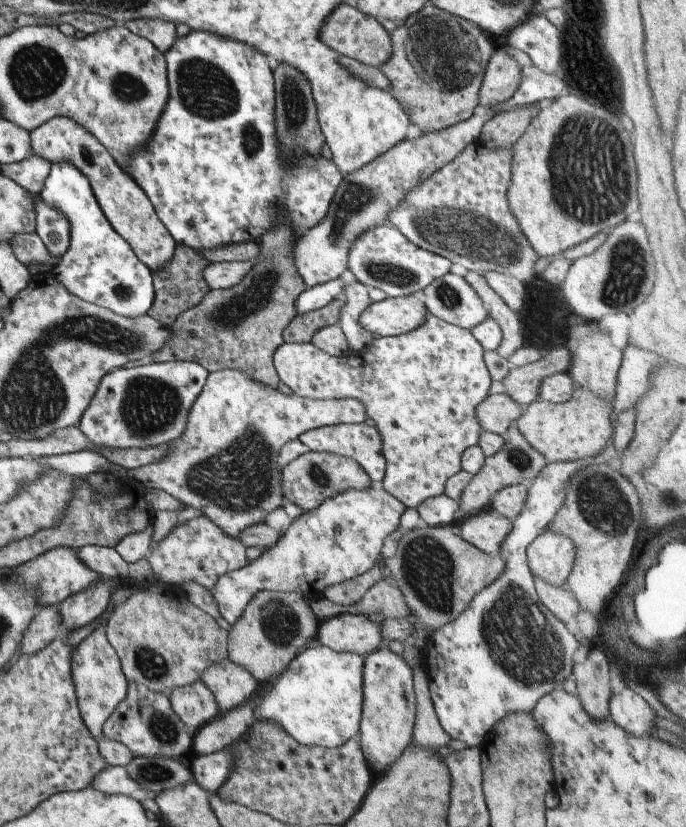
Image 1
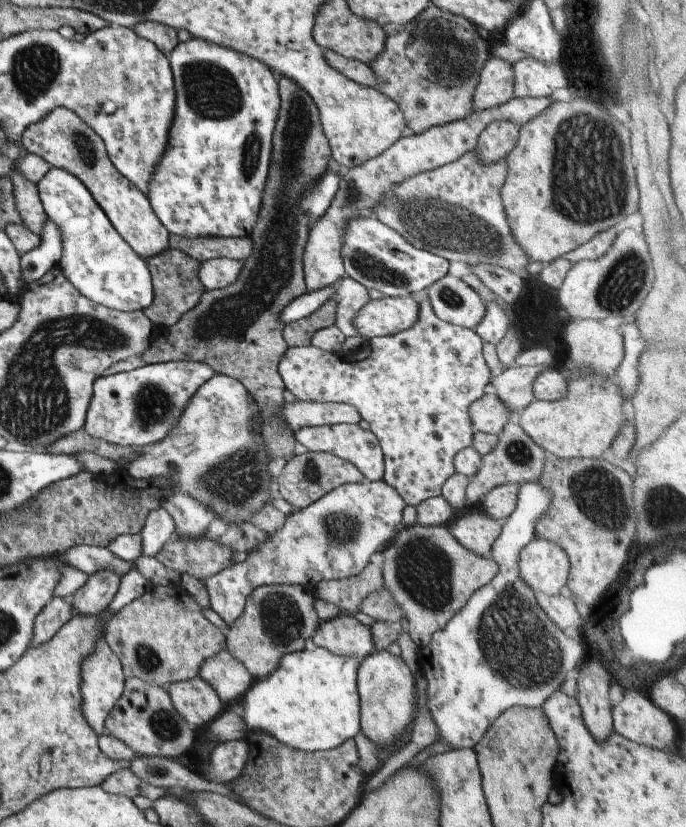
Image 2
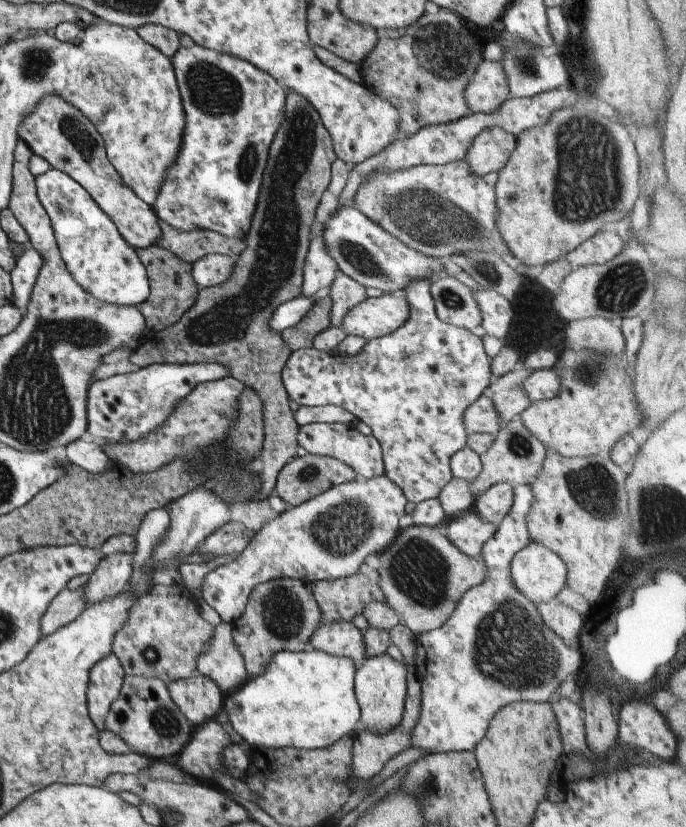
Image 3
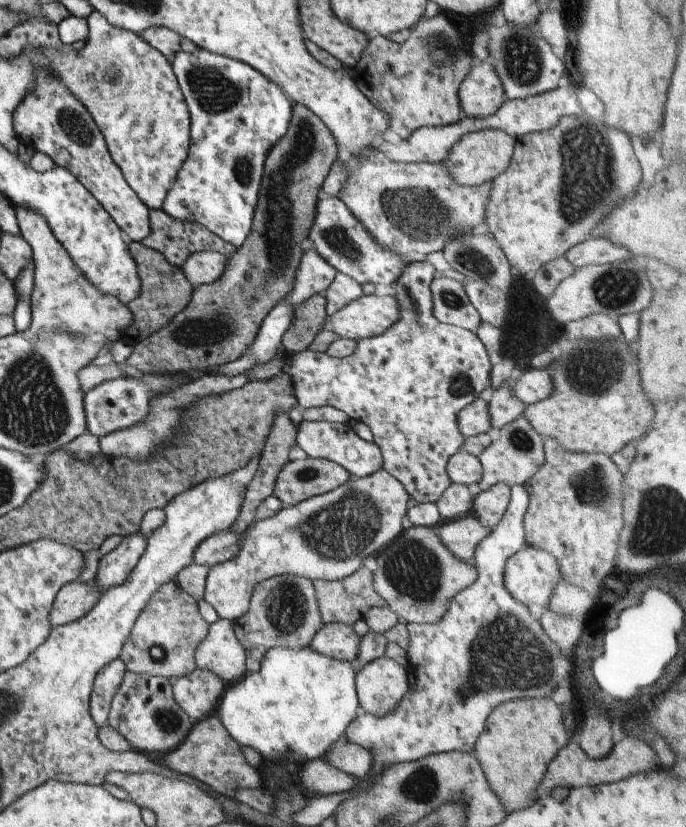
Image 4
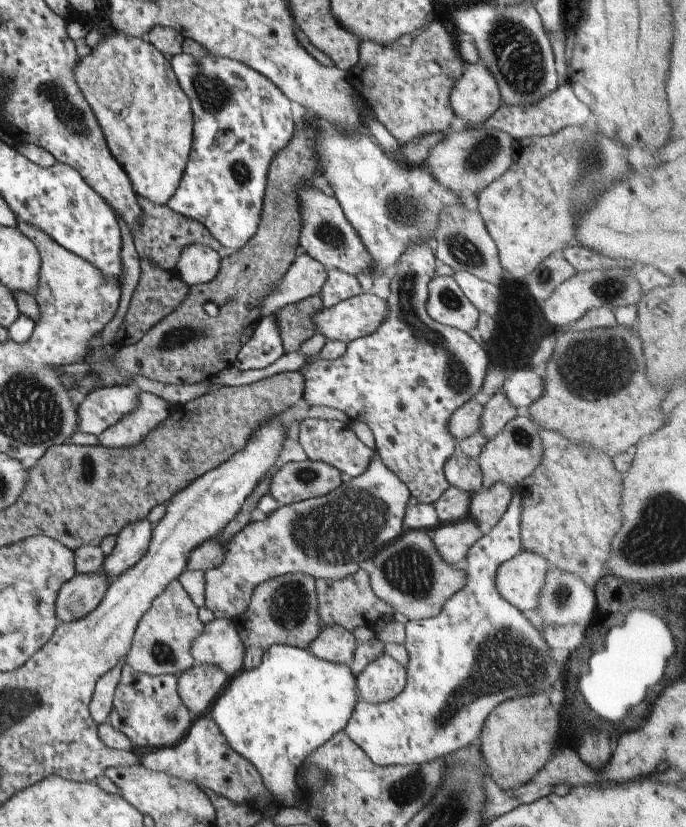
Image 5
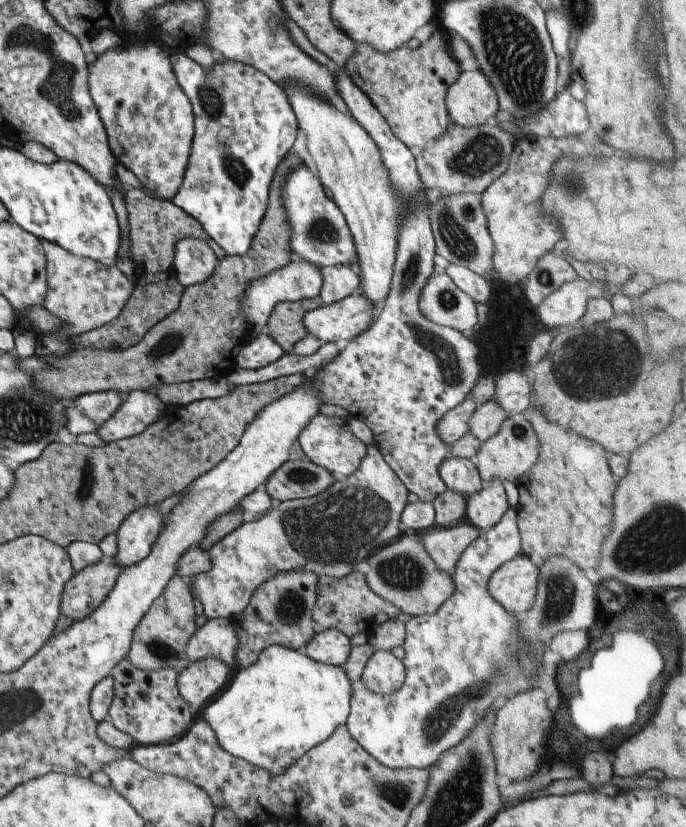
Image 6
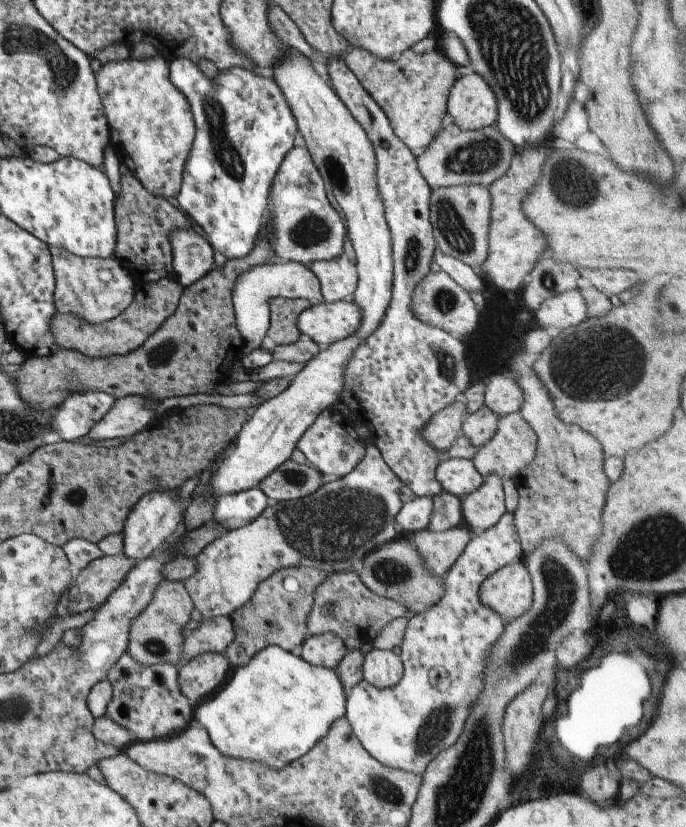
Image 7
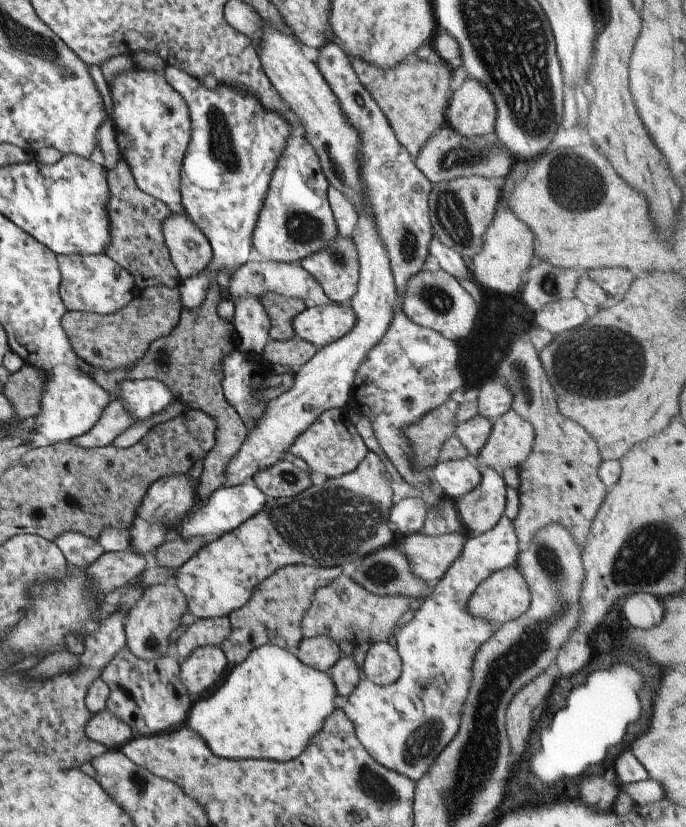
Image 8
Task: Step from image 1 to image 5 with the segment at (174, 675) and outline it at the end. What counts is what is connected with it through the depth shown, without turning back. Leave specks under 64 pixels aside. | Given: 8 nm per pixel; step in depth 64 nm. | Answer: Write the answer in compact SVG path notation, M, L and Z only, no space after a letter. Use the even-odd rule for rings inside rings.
M178 578L169 582L159 594L149 609L141 616L135 626L135 631L125 654L123 663L131 666L135 672L149 675L173 674L181 675L192 668L193 662L189 654L189 644L193 638L201 634L203 624L197 617L197 608L179 584Z

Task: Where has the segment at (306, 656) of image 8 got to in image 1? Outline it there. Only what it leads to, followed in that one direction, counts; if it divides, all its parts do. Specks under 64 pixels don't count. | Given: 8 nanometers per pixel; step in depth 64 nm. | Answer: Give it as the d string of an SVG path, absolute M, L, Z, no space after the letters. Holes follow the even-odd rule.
M341 613L321 621L316 630L314 643L320 646L325 645L335 652L350 652L362 657L383 646L379 624L372 622L365 615L350 613Z

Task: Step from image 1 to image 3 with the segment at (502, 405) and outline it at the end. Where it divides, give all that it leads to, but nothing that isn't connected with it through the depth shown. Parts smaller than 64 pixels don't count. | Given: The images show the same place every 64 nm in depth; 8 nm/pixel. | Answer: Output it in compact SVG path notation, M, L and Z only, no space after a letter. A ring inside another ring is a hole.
M481 395L474 400L462 412L462 421L466 433L489 433L495 434L501 428L500 416L492 403L492 400Z

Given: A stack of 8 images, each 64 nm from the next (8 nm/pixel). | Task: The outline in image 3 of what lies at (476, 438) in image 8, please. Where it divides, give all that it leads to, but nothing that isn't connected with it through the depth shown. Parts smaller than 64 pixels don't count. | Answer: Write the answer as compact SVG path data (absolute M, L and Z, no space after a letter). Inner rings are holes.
M519 365L498 377L491 375L488 384L490 399L500 416L501 425L509 422L515 414L520 414L530 403L522 384L532 372L533 370Z

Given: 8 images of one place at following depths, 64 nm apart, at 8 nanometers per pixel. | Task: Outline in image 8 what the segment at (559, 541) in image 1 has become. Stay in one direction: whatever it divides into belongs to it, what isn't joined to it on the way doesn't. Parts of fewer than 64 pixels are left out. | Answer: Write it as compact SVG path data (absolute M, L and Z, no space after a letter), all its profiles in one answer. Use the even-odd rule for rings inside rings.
M511 564L492 572L475 587L468 600L468 611L500 626L518 619L529 603L528 584L515 564Z

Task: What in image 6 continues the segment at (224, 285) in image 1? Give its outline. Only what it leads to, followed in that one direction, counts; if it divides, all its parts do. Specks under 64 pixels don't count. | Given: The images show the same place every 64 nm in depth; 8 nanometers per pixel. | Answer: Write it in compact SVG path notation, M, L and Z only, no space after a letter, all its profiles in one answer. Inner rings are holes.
M181 238L173 250L170 272L182 287L207 280L217 264L211 248L199 238Z

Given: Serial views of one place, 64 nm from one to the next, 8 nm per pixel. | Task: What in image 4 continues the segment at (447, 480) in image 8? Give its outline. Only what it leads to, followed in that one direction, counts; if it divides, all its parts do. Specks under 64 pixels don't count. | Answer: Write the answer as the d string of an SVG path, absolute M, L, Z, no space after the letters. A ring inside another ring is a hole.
M460 449L447 460L445 472L451 483L474 489L481 478L482 468L473 454Z

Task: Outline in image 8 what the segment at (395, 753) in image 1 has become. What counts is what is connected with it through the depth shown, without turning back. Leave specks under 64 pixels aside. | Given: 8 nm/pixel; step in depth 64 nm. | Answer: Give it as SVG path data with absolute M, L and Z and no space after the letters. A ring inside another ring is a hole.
M387 642L372 643L365 653L361 676L377 686L394 683L401 672L398 652Z

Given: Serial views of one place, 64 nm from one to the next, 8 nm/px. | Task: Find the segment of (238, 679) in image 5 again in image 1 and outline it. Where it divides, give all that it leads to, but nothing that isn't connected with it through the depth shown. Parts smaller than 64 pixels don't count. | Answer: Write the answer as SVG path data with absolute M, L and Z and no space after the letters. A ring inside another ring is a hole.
M315 643L306 646L300 653L297 653L286 666L284 671L279 676L274 677L275 682L272 681L269 689L264 688L264 684L261 685L263 690L261 692L261 698L259 698L259 691L255 697L258 698L258 707L254 710L254 720L261 719L273 721L279 723L285 732L289 733L299 744L318 746L323 748L337 748L341 746L346 740L357 737L359 725L360 725L360 712L362 711L362 668L363 668L363 657L361 655L350 653L350 652L335 652L325 645L320 646Z

